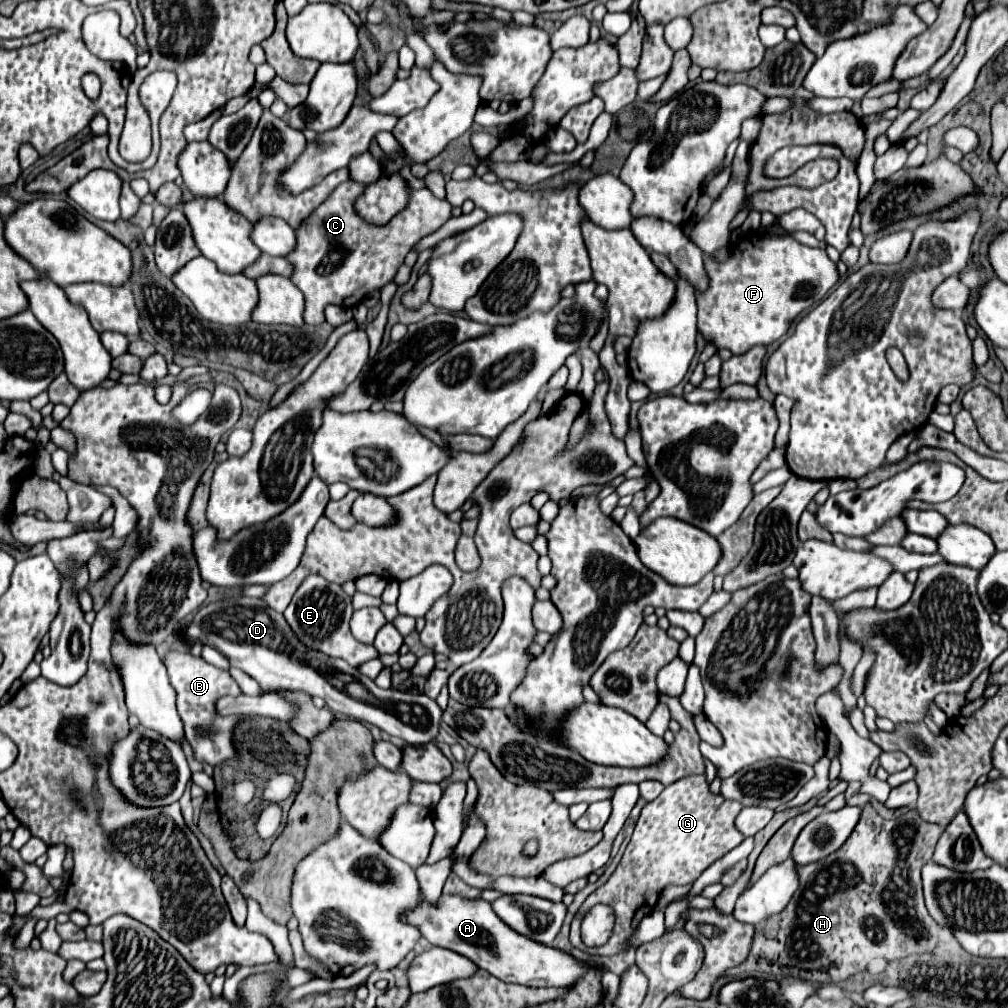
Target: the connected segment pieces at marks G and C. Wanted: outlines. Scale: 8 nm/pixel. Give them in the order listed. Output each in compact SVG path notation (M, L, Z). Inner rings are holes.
M689 775L679 779L663 789L663 793L647 803L641 809L639 821L635 825L633 837L623 853L621 863L605 885L595 889L587 901L581 905L581 911L575 915L571 925L571 943L583 951L583 941L579 935L581 915L597 905L605 903L615 913L615 927L607 945L587 949L589 955L615 955L627 947L627 939L637 929L643 915L651 913L657 905L659 893L669 885L687 885L693 883L709 865L721 859L725 853L741 845L745 839L733 825L741 803L723 799L721 795L709 793L709 783L705 775Z
M341 183L341 187L333 189L329 199L321 203L317 211L295 229L297 247L293 249L293 255L287 255L287 261L293 265L289 279L305 295L307 325L319 325L325 321L327 303L355 307L367 293L391 283L411 247L425 235L437 231L451 217L451 205L445 199L437 199L429 189L415 191L409 187L407 209L397 213L387 225L375 227L365 223L353 209L353 203L363 189L363 183Z

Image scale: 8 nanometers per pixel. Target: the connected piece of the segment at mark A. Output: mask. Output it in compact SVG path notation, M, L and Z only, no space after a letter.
M441 895L437 903L421 901L413 907L413 911L405 911L401 921L417 927L421 937L425 937L431 945L445 947L471 959L479 969L493 973L505 983L519 983L527 987L569 987L587 971L587 967L569 953L541 945L507 927L483 899Z

